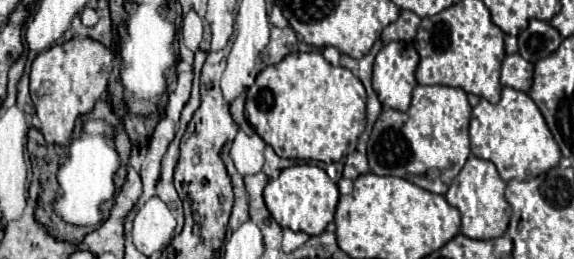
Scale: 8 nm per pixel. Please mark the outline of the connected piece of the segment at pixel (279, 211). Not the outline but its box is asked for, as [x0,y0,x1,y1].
[264,165,338,235]

